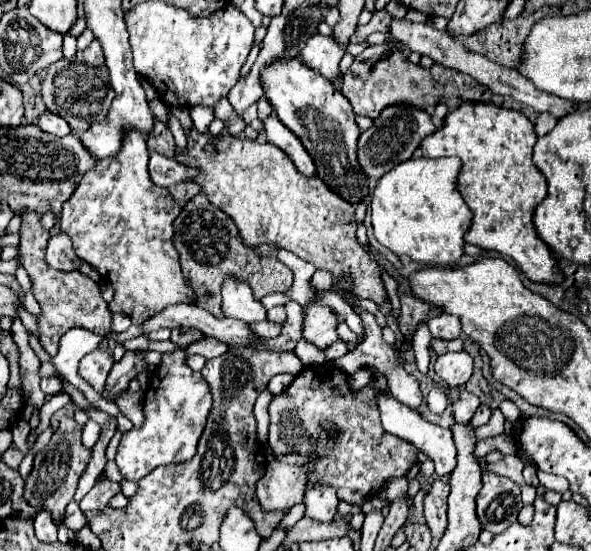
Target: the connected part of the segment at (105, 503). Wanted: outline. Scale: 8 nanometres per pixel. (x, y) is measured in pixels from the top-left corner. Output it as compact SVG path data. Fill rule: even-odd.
M100 476L94 484L94 488L80 500L82 510L104 510L110 506L110 500L120 494L122 488L118 482L112 482L106 476Z

